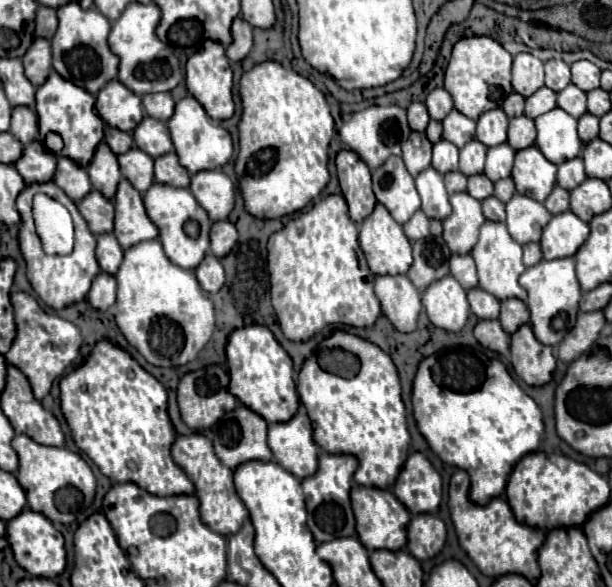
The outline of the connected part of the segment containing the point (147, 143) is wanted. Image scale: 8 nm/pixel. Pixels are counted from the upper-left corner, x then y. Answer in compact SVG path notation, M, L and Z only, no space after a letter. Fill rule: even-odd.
M145 117L143 123L139 123L139 127L135 127L133 139L135 139L135 145L141 151L149 153L153 159L173 151L173 141L171 141L167 125L157 119L151 119L151 117Z

